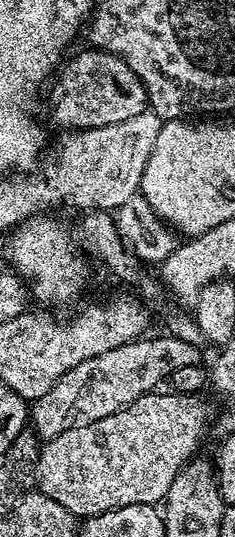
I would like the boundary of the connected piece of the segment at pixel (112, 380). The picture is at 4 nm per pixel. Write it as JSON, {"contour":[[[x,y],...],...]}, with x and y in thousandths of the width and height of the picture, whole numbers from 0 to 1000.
{"contour":[[[617,624],[579,635],[545,635],[523,646],[489,646],[438,661],[370,669],[336,676],[336,683],[302,683],[302,691],[285,691],[285,698],[251,704],[217,721],[217,728],[200,728],[200,736],[136,749],[132,797],[162,816],[204,818],[323,791],[404,788],[404,780],[455,780],[455,773],[489,773],[489,765],[574,750],[574,743],[591,743],[609,734],[655,730],[681,719],[668,715],[698,702],[702,708],[732,704],[736,695],[766,691],[774,683],[843,678],[838,655],[847,655],[843,644],[787,639],[757,628],[715,624],[630,628]]]}

